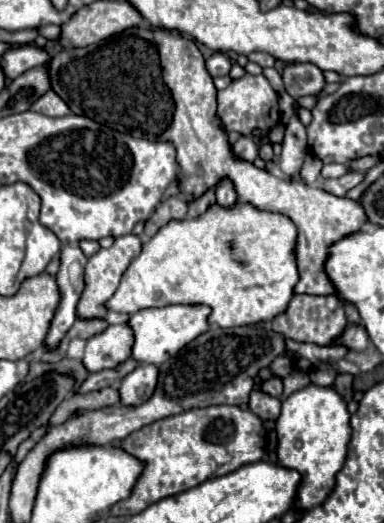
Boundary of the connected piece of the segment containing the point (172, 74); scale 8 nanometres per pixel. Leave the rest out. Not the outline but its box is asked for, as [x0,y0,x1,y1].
[47,26,367,294]

